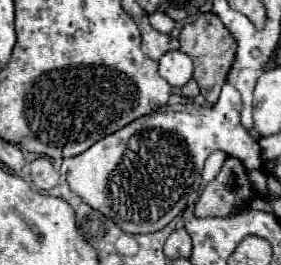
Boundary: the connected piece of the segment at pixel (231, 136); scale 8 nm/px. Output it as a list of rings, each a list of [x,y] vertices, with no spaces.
[[[231,84],[223,86],[217,104],[209,108],[201,108],[195,104],[163,106],[143,118],[137,118],[135,122],[127,124],[115,134],[105,136],[83,154],[63,158],[61,168],[63,172],[67,172],[67,184],[93,210],[107,214],[107,218],[111,218],[127,234],[149,234],[163,230],[177,214],[185,210],[187,196],[199,190],[203,164],[209,158],[209,154],[221,150],[225,154],[237,156],[247,170],[261,170],[263,166],[261,148],[257,140],[243,128],[239,120],[239,110],[241,110],[241,96]]]

